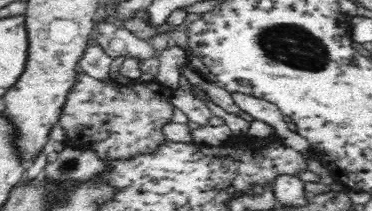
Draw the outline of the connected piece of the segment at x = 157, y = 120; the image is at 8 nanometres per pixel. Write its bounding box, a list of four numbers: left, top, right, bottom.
[58,71,173,159]

